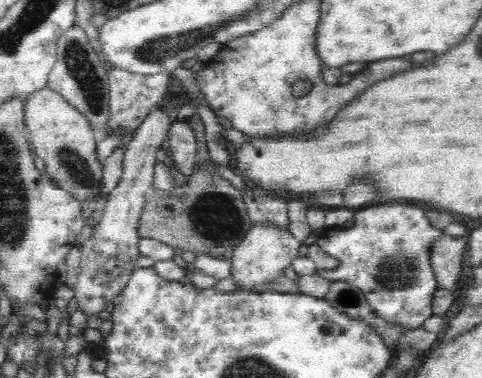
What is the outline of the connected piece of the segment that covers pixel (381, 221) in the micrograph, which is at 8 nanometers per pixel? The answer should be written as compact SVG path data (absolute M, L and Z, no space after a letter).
M372 206L354 216L355 223L338 231L325 229L317 237L317 244L330 256L338 258L340 264L333 269L316 268L314 274L330 281L344 281L359 288L367 298L376 316L393 323L399 328L415 330L433 316L432 301L438 290L435 274L431 265L431 250L435 242L444 235L443 231L434 228L426 218L427 214L420 208L412 206Z

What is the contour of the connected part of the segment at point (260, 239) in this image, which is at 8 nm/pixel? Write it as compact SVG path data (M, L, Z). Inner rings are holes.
M252 225L231 254L228 278L234 291L268 292L271 282L284 275L286 268L299 255L300 245L301 242L292 237L289 229L280 229L276 225Z

